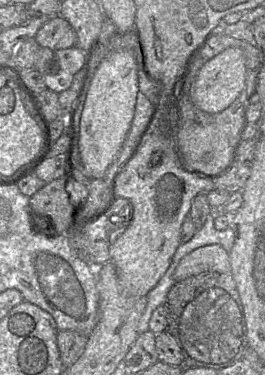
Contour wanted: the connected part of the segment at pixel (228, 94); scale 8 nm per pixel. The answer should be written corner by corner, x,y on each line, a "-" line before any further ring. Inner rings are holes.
230,47
207,61
191,84
190,98
193,104
208,114
216,114
231,105
244,88
246,67
240,49

